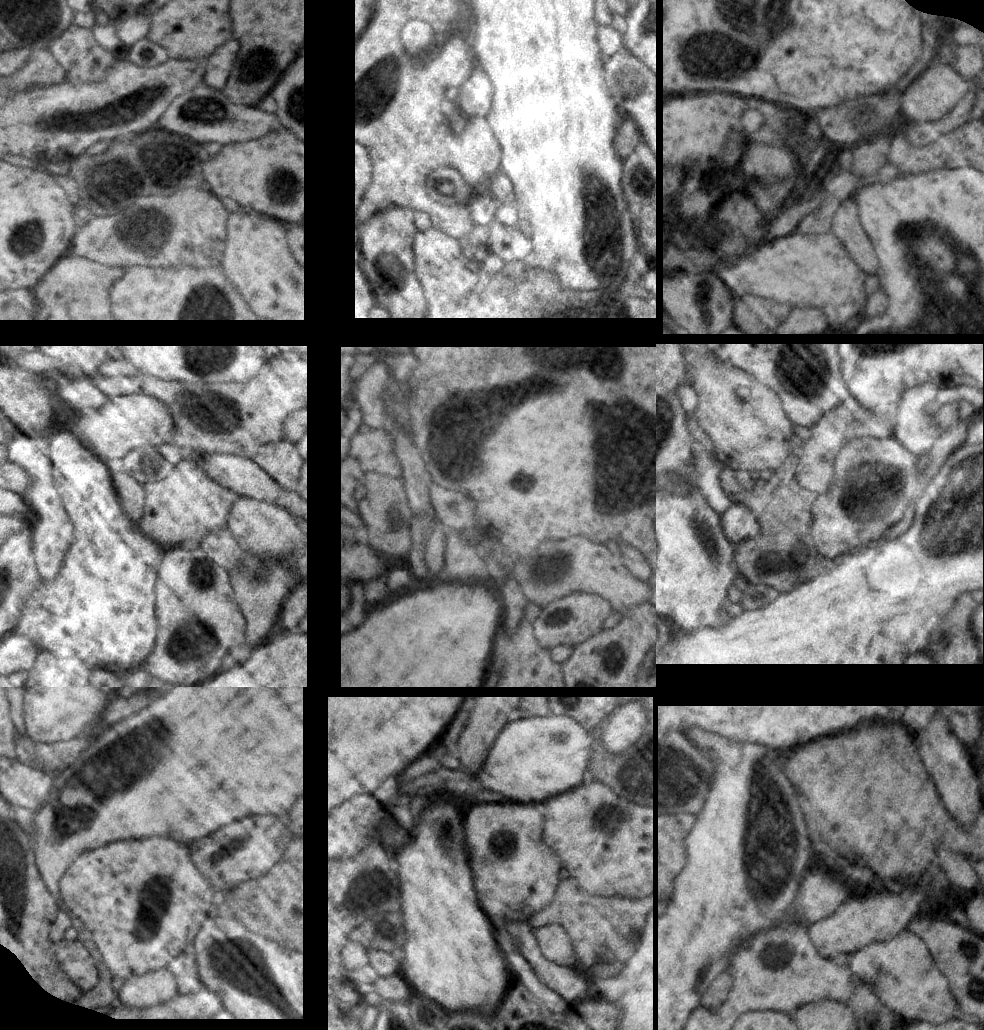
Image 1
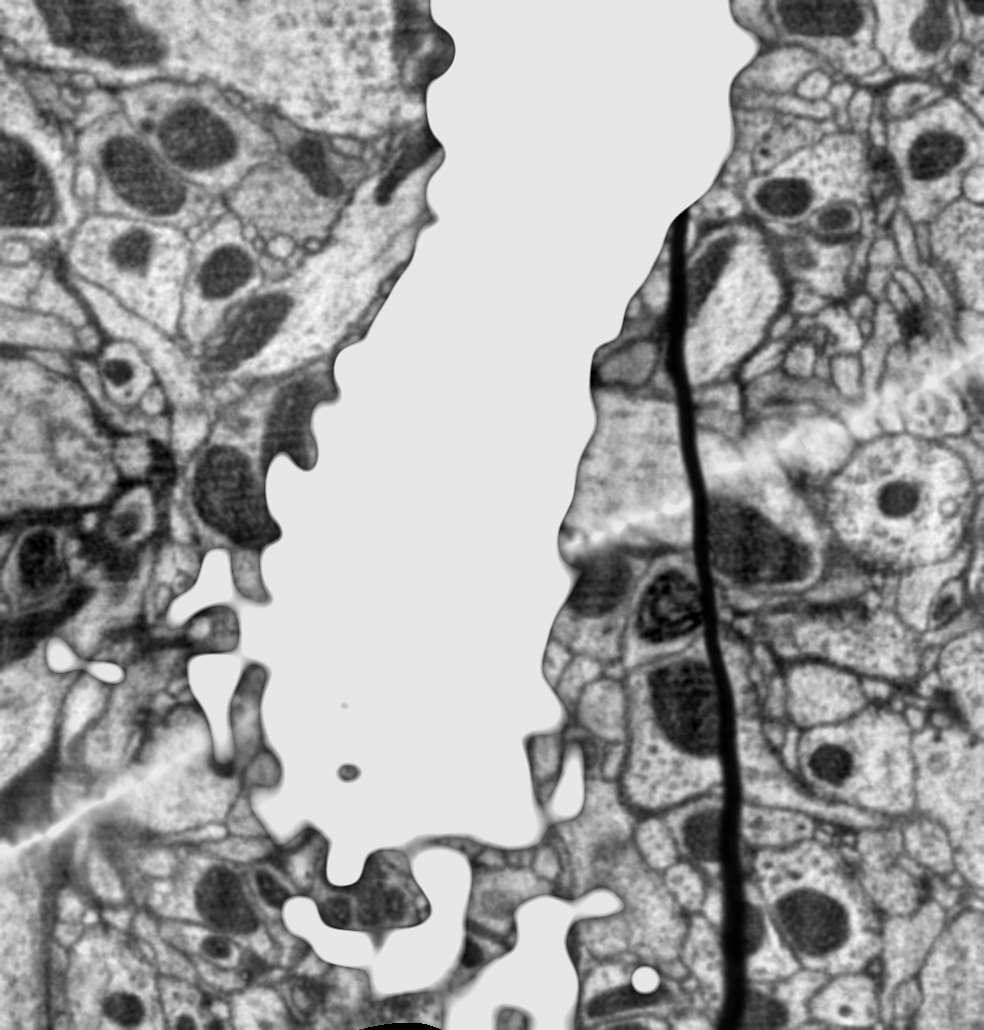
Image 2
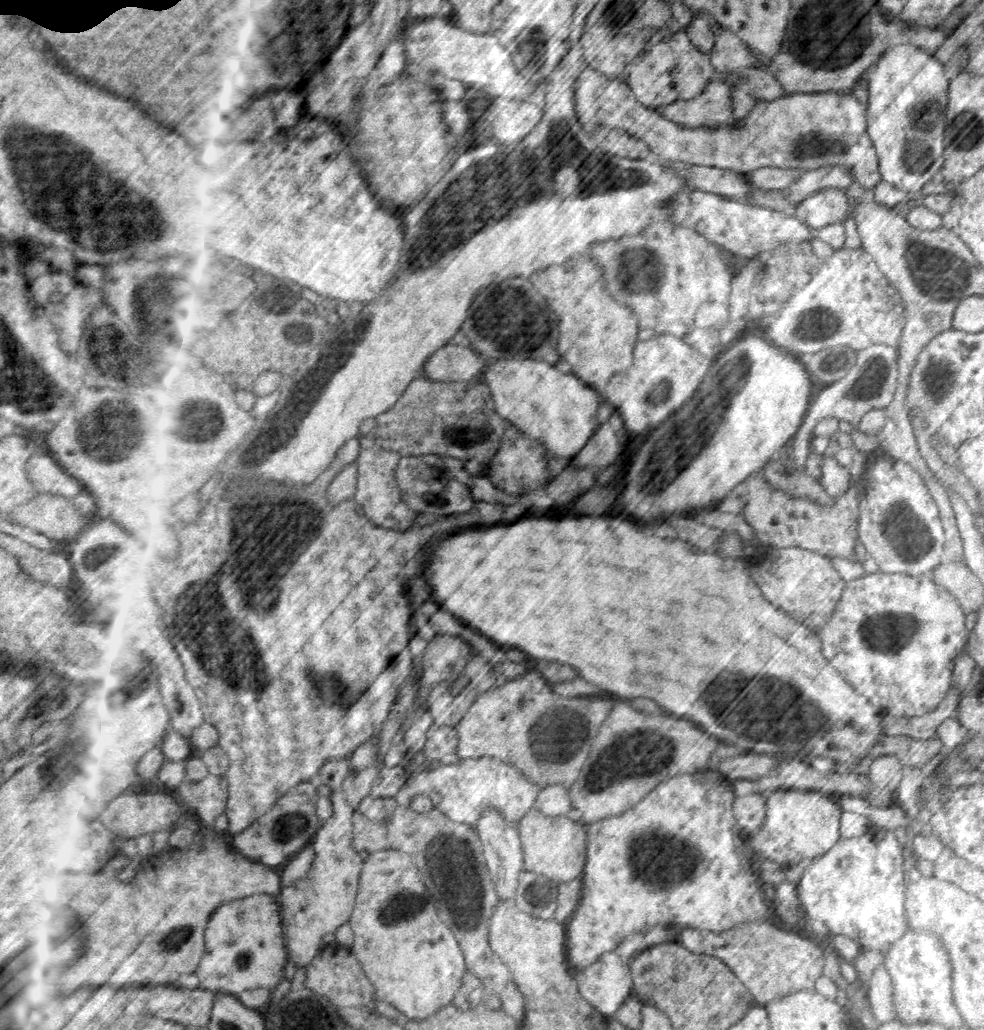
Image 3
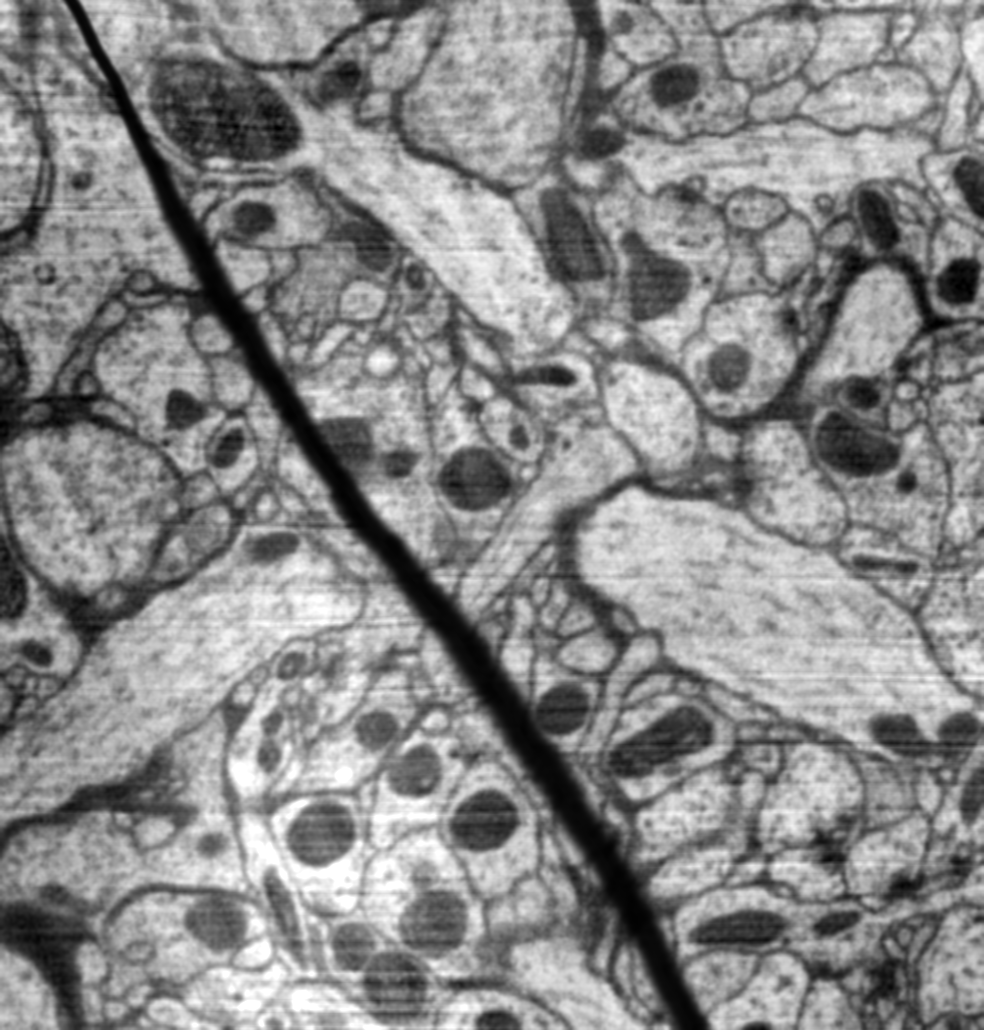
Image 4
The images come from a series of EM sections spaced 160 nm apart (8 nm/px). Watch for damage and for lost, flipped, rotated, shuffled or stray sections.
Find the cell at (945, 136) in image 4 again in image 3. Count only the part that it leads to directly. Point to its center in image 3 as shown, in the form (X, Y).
(830, 207)

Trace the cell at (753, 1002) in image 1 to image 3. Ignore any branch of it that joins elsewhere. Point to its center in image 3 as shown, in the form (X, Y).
(806, 132)

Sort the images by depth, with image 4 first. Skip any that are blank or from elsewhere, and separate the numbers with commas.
4, 1, 3, 2

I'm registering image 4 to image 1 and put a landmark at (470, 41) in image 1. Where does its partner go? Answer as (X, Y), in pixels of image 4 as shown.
(121, 797)

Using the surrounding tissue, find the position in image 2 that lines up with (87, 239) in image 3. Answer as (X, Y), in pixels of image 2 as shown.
(114, 59)

